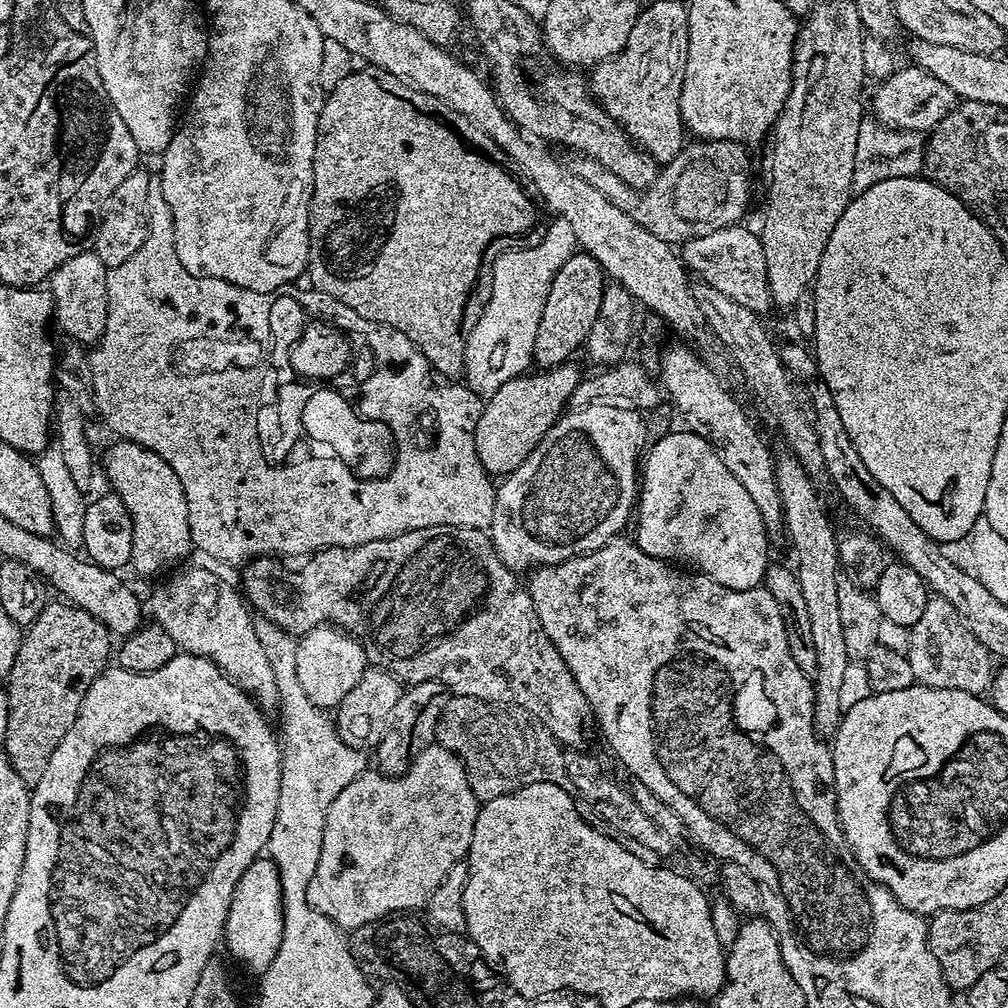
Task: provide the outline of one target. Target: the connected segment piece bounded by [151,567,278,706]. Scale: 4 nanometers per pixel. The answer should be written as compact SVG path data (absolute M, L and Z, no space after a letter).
M183 568L173 571L173 576L165 584L153 590L151 619L174 638L181 653L201 656L217 664L229 680L239 684L261 705L275 705L278 693L274 670L270 668L262 642L254 632L254 616L241 593L237 589L236 593L222 577L215 576L208 568Z

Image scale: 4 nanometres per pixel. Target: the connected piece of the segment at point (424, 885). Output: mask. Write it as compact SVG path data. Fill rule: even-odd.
M439 746L428 748L421 756L417 756L407 772L385 774L380 770L372 771L365 770L358 779L350 782L350 786L346 786L346 790L342 790L342 794L338 794L338 798L334 798L334 802L330 804L326 826L322 834L322 854L318 858L318 870L314 870L314 878L308 888L308 901L311 902L312 907L317 908L323 916L330 918L339 928L345 930L361 928L367 924L375 925L376 920L382 919L383 916L408 914L416 910L412 908L423 909L448 875L459 865L456 863L459 860L461 863L467 857L475 836L475 822L480 814L481 801L476 799L472 785L468 781L464 761L446 748Z

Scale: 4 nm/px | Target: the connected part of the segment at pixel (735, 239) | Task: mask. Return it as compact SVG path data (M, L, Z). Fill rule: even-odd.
M744 227L719 228L705 236L693 236L682 245L682 260L689 273L697 272L718 295L725 296L728 302L764 314L767 308L773 307L766 274L766 254L762 250L759 235Z

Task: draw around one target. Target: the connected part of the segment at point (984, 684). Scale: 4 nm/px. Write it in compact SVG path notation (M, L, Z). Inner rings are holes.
M933 595L928 599L922 618L912 624L907 633L906 655L917 684L977 694L987 693L992 687L994 660L988 648L966 630L962 618L958 618L958 610L941 596Z

